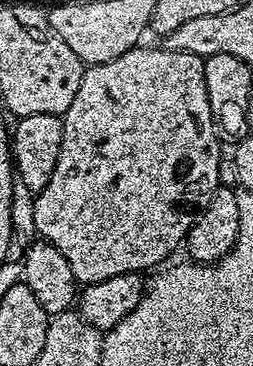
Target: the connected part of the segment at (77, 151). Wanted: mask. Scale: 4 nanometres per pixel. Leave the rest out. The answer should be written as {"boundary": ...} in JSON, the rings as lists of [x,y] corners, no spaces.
{"boundary":[[[166,46],[143,47],[130,48],[128,52],[121,54],[121,58],[113,58],[113,62],[92,64],[84,71],[81,86],[77,86],[77,95],[73,97],[69,110],[62,115],[63,141],[61,154],[57,154],[57,167],[53,170],[53,178],[49,178],[49,186],[45,186],[45,190],[38,192],[35,198],[33,222],[36,233],[53,246],[57,246],[61,254],[65,254],[65,262],[69,262],[69,270],[73,270],[76,281],[83,286],[93,282],[105,282],[105,278],[124,276],[127,272],[143,274],[146,273],[146,268],[158,269],[168,259],[166,256],[175,247],[179,248],[184,243],[190,228],[210,206],[214,192],[221,185],[219,179],[221,133],[209,106],[209,90],[205,86],[204,57],[192,52],[174,52]]]}

